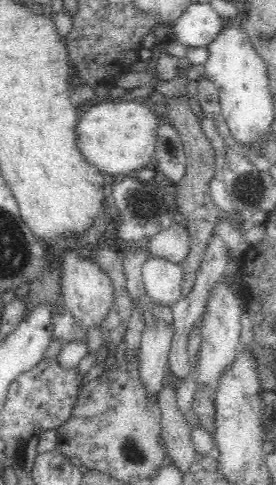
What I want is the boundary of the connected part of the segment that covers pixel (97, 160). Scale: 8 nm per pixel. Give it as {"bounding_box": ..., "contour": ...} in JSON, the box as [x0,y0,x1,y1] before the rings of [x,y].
{"bounding_box":[76,101,163,176],"contour":[[[95,101],[78,119],[76,144],[85,160],[98,171],[112,176],[127,175],[145,168],[152,160],[156,146],[156,130],[161,124],[163,123],[160,122],[158,111],[151,110],[142,102]]]}

